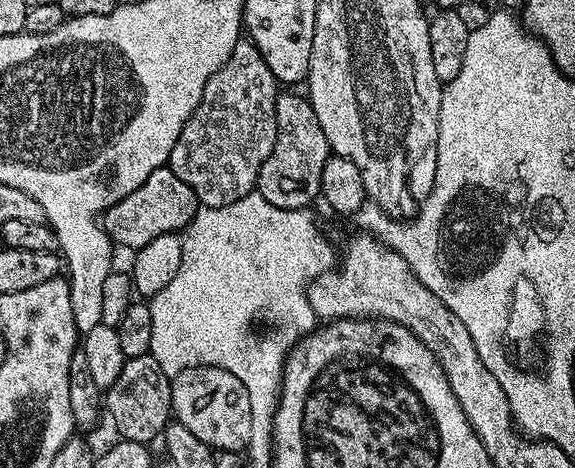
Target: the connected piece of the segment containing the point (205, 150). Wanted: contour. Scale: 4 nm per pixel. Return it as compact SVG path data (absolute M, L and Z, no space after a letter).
M240 39L216 75L208 79L196 111L184 123L170 152L168 168L192 187L198 196L199 206L224 207L228 203L236 203L236 199L244 199L244 195L256 189L260 167L264 167L264 159L272 155L272 147L276 147L276 99L279 92L280 82L274 78L272 71L268 71L268 63L264 63L254 42Z

